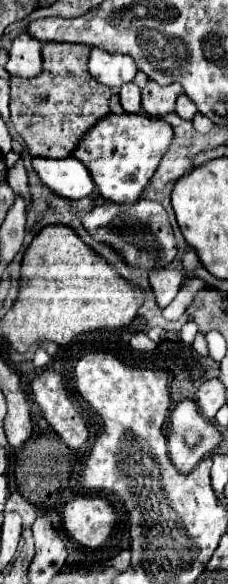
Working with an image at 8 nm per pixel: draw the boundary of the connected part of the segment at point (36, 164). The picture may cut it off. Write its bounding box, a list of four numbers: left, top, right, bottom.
[32,155,94,199]

